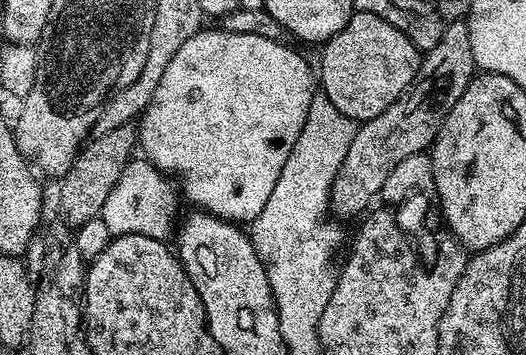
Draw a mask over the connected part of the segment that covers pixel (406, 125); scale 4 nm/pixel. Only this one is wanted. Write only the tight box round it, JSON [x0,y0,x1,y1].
[330,19,475,217]

